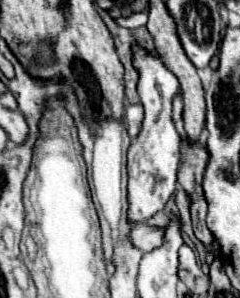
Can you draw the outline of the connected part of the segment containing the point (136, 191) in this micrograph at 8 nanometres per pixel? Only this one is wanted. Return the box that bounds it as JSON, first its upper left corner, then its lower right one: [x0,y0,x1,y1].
[128,39,182,223]

